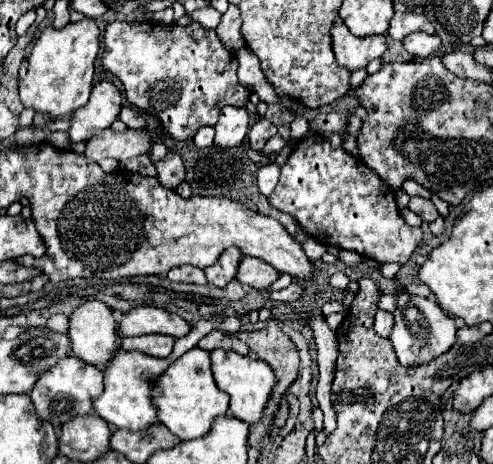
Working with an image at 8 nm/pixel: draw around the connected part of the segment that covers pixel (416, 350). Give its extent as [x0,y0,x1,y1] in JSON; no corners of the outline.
[390,294,456,366]

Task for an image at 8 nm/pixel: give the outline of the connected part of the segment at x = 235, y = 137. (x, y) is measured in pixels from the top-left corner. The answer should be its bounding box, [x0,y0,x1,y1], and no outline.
[214,108,248,148]

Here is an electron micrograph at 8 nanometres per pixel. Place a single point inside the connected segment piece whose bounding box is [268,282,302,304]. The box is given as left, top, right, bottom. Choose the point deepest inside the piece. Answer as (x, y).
(292, 293)

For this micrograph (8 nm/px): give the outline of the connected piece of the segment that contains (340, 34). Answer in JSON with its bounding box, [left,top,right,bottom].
[332,24,386,72]

